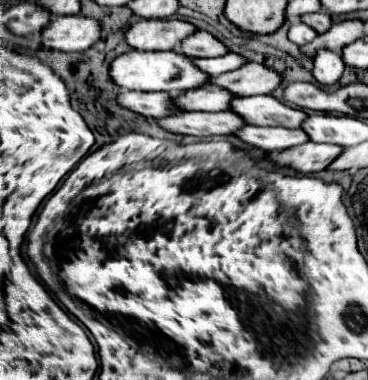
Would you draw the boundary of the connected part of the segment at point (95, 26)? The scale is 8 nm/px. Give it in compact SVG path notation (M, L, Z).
M54 16L42 30L40 42L44 48L60 52L84 52L102 42L102 22L90 16Z

